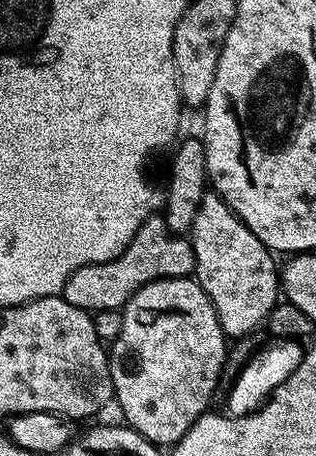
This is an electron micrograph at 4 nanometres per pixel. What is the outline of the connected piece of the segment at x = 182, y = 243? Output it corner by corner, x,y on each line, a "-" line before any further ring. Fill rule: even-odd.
156,214
139,227
137,234
120,256
104,264
90,264
81,266
81,270
73,270
61,295
65,302
92,314
101,310
122,309
129,302
129,298
133,298
133,294
137,294
137,290
141,290
141,286
149,282
190,277
194,273
195,262
194,247
190,239
172,234
162,215

